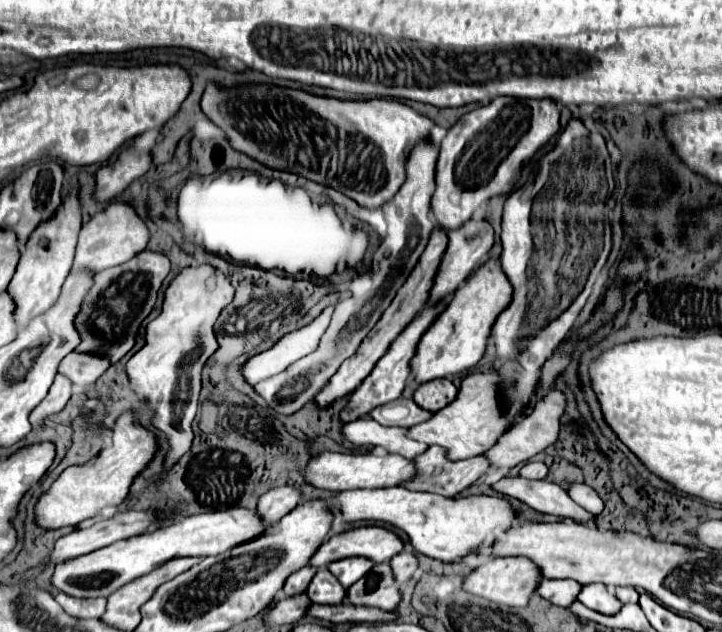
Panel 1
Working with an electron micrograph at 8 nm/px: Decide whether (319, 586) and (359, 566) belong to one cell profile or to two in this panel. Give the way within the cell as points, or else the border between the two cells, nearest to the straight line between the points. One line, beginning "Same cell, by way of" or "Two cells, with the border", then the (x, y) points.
Two cells, with the border (328, 568), (332, 572), (332, 575), (336, 577), (336, 579), (342, 584), (342, 587), (344, 587), (344, 589), (347, 590)

